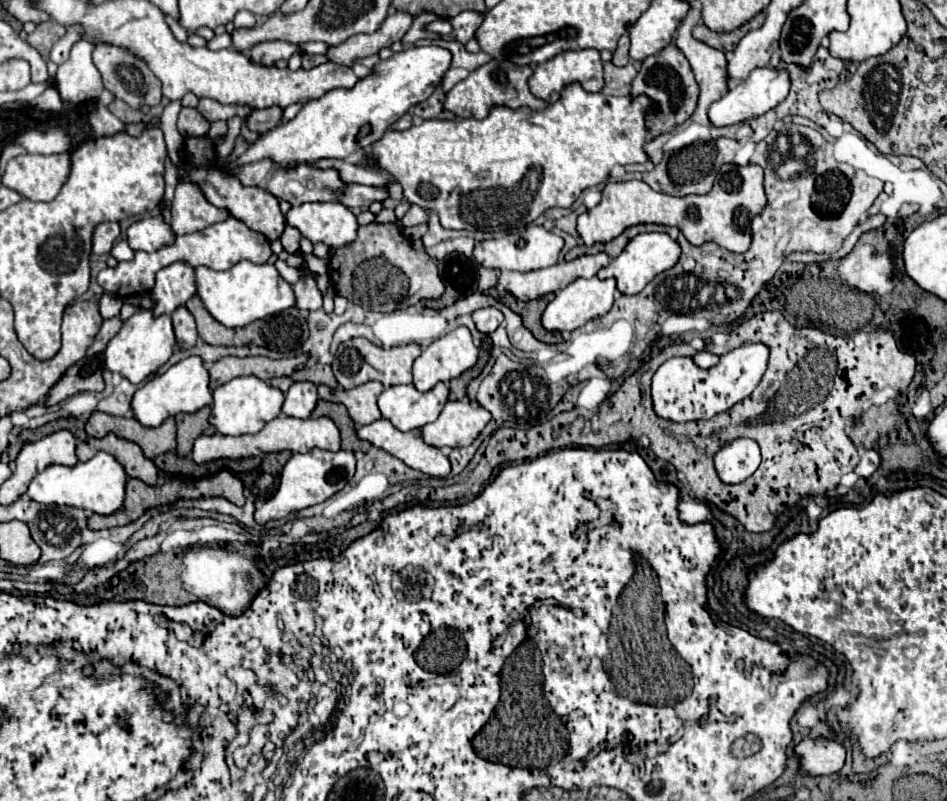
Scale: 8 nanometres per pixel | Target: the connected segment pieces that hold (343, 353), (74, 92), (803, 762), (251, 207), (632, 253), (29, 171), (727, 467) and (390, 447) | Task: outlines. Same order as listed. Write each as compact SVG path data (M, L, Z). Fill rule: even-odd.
M353 338L347 340L343 344L339 344L335 360L333 360L333 374L337 378L337 382L345 388L351 390L363 382L369 380L379 380L383 382L385 388L395 386L395 384L411 384L411 364L413 360L421 354L421 348L417 344L405 344L405 346L397 346L397 348L381 348L371 344L367 338Z
M81 38L73 44L69 60L59 66L55 82L63 102L85 104L101 96L103 82L101 72L93 64L93 50L95 44L91 40Z
M827 738L801 740L793 752L799 758L799 770L809 776L835 774L845 764L845 748L839 742Z
M179 166L179 178L199 178L199 182L203 182L203 192L205 192L207 200L213 202L217 208L227 208L231 212L231 216L235 216L241 222L245 222L247 226L251 226L251 230L259 230L269 240L277 240L281 236L281 232L285 228L285 218L279 210L279 200L271 198L271 194L267 194L263 188L259 188L259 186L247 188L235 176L223 174L221 168L187 170L187 166Z
M663 232L637 234L625 246L625 250L617 258L613 258L609 262L609 266L599 270L597 276L599 278L615 278L617 280L617 288L623 294L639 294L657 274L673 268L677 264L677 260L679 260L679 254L681 254L681 248L669 234L663 234Z
M21 154L9 160L3 172L3 186L19 192L23 198L51 202L69 178L69 170L69 154Z
M735 438L721 446L719 452L715 452L713 464L721 482L739 484L759 468L759 444L751 438Z
M381 418L367 426L359 426L357 434L361 440L371 442L373 446L403 460L407 466L429 476L445 478L451 472L449 458L439 448L425 444L421 438L421 430L401 432L389 420Z

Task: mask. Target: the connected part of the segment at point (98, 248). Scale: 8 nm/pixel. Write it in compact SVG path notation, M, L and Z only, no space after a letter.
M101 222L95 226L93 230L93 254L107 254L111 250L111 246L115 244L117 236L119 236L119 224L117 222Z

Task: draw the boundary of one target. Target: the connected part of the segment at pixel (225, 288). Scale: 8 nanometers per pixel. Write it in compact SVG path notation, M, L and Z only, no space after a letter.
M239 262L225 272L211 270L207 266L197 266L197 294L201 296L209 314L227 328L247 326L259 318L269 314L277 314L295 306L295 294L289 282L285 282L273 264L253 264L253 262Z

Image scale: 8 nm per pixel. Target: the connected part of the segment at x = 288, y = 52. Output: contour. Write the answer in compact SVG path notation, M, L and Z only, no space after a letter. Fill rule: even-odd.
M273 40L273 42L259 42L255 44L249 54L255 54L255 58L259 58L259 62L277 62L277 60L289 60L293 54L301 54L301 48L297 44L291 42L281 42L281 40Z

